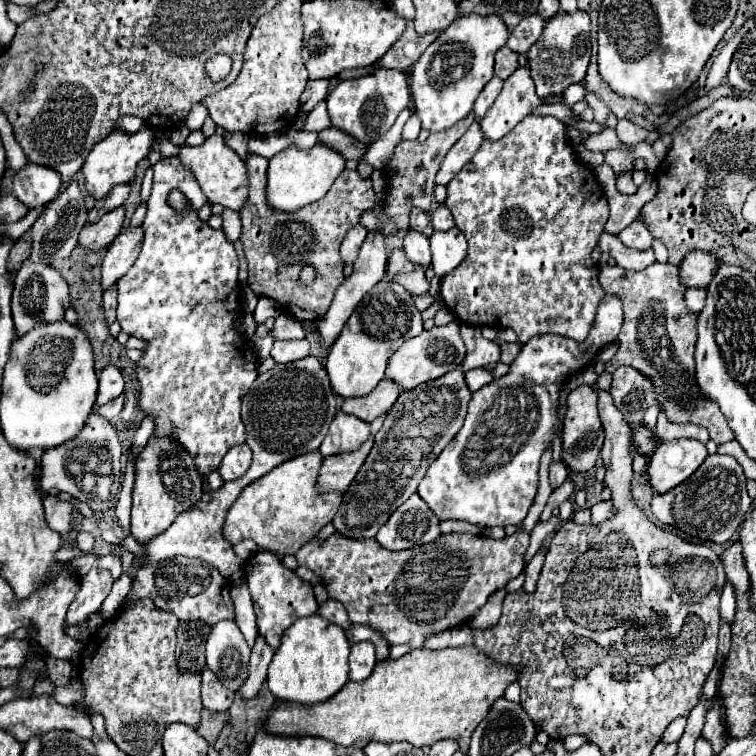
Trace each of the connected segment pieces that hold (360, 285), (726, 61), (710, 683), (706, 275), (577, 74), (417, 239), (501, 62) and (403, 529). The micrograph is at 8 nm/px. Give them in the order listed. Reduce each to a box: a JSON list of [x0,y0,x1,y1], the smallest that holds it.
[[318,233,388,349],[706,25,748,95],[700,669,720,701],[680,251,720,287],[528,13,590,97],[404,229,430,267],[496,47,518,79],[376,493,440,551]]

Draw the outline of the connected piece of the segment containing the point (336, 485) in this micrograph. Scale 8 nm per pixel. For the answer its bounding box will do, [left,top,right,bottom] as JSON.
[318,435,374,491]

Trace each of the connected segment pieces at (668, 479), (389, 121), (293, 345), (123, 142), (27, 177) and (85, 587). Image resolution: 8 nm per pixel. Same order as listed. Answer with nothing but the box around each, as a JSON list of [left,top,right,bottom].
[[650,439,708,493],[326,69,410,141],[270,339,310,365],[80,127,156,199],[12,163,62,207],[64,567,114,627]]

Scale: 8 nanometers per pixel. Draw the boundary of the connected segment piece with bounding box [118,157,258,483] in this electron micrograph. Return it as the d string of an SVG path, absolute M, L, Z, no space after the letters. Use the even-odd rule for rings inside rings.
M162 157L154 167L154 187L152 187L152 195L150 195L150 201L148 201L148 213L146 213L146 219L142 223L142 229L144 229L144 245L142 245L142 251L136 259L136 263L128 269L128 273L124 277L120 277L118 281L118 321L122 325L122 331L128 331L130 335L138 337L138 339L144 339L146 341L146 347L144 347L144 355L140 357L140 361L136 361L136 375L138 375L138 383L140 383L140 391L138 391L138 405L140 409L154 417L156 425L154 425L154 437L174 437L176 443L180 443L182 449L186 449L186 453L190 453L194 457L194 465L196 465L196 471L202 475L202 481L208 483L208 475L212 471L218 469L222 457L228 453L228 449L232 449L234 445L242 445L246 441L246 433L244 433L244 423L242 423L242 417L240 417L240 403L242 403L242 397L248 393L250 385L254 383L254 379L258 377L258 357L250 345L250 341L236 329L236 321L238 317L242 315L242 305L240 305L240 287L238 287L238 257L236 257L236 251L234 247L230 245L230 241L226 239L226 233L224 229L212 229L210 225L206 225L204 221L200 221L198 217L198 209L206 203L206 197L200 189L200 185L196 185L196 177L192 177L192 173L188 173L188 169L184 169L180 165L180 159L178 157ZM178 189L186 203L188 203L188 209L184 211L176 211L170 207L168 203L168 195Z

